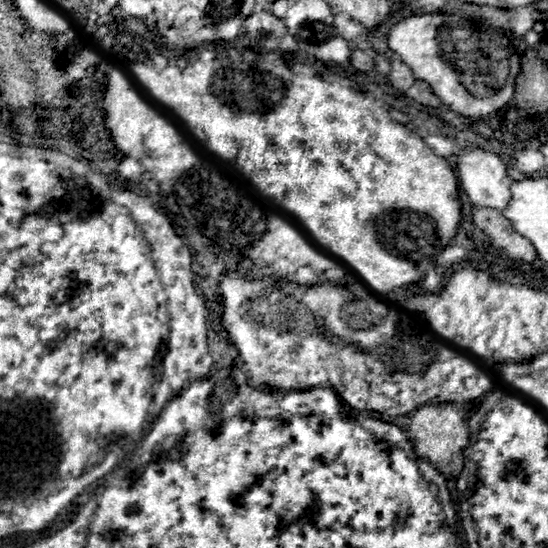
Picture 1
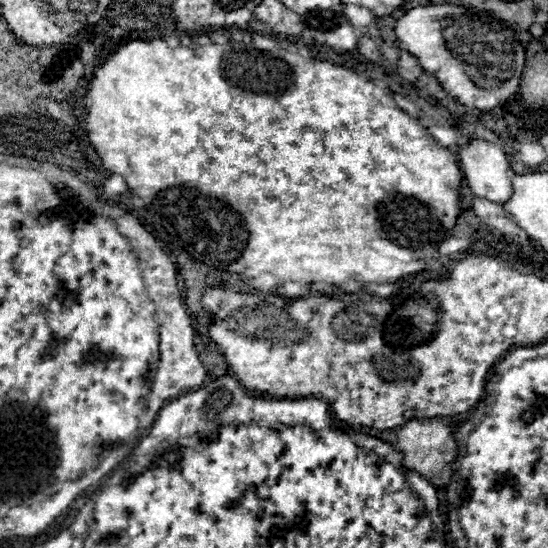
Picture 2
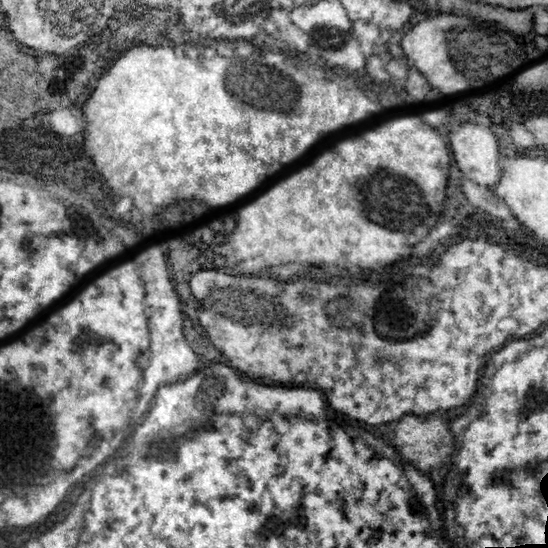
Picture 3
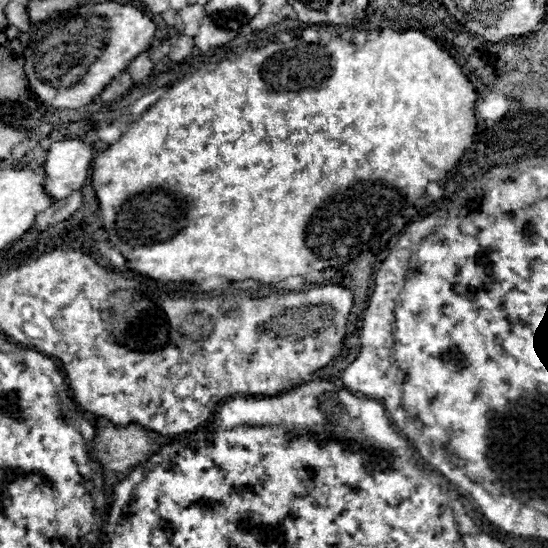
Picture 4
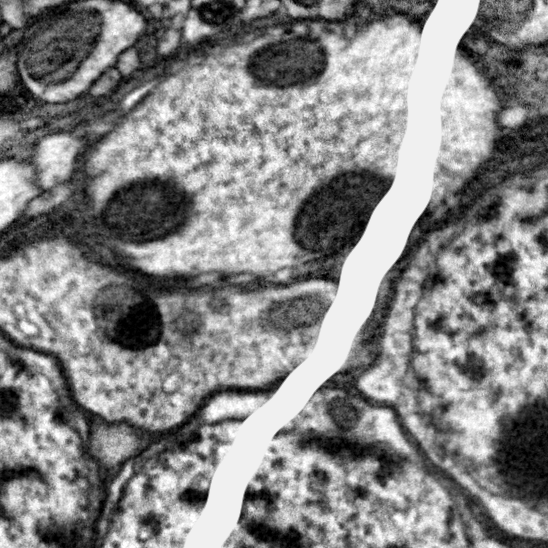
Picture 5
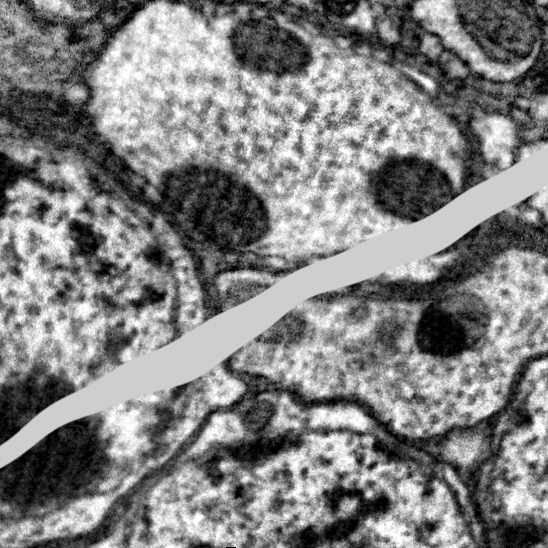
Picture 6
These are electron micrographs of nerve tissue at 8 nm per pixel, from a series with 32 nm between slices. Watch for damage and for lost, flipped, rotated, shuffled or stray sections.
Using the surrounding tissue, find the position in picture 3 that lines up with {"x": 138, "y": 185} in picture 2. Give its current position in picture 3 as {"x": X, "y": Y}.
{"x": 147, "y": 202}

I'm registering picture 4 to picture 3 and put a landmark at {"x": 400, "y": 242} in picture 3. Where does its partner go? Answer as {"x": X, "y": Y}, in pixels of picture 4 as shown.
{"x": 139, "y": 257}

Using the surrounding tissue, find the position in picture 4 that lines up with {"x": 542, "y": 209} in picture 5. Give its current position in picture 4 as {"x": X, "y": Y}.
{"x": 525, "y": 202}

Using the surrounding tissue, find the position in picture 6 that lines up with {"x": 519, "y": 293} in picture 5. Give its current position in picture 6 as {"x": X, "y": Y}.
{"x": 70, "y": 262}

